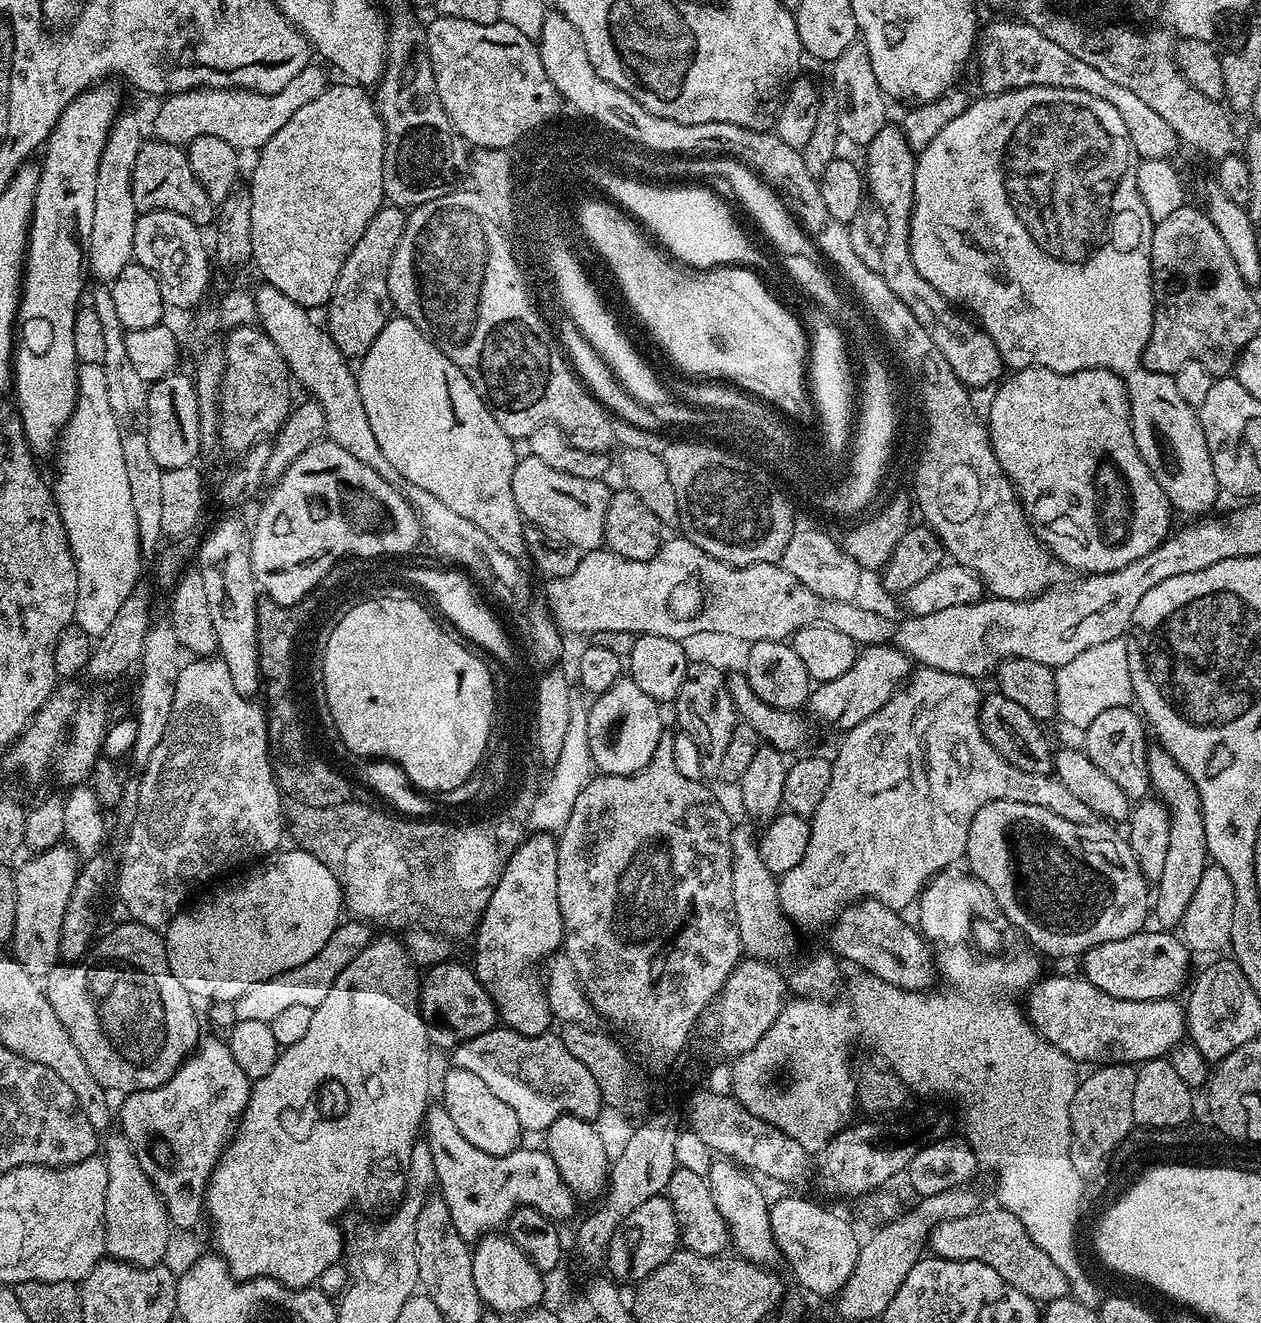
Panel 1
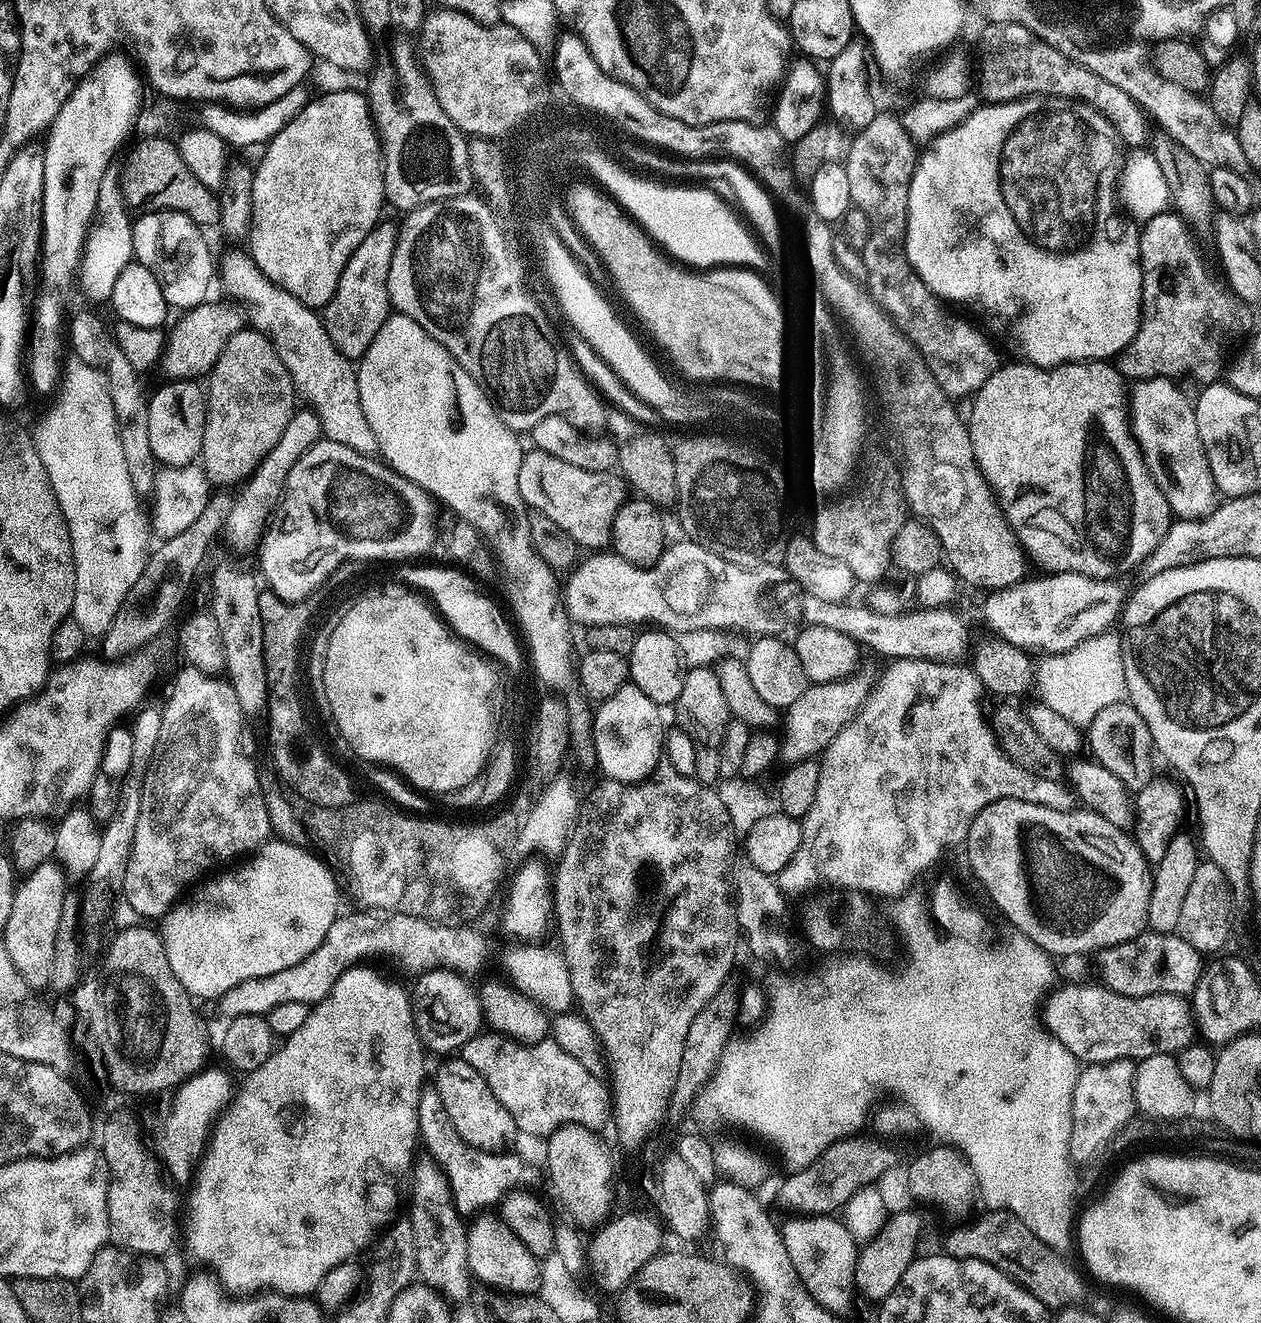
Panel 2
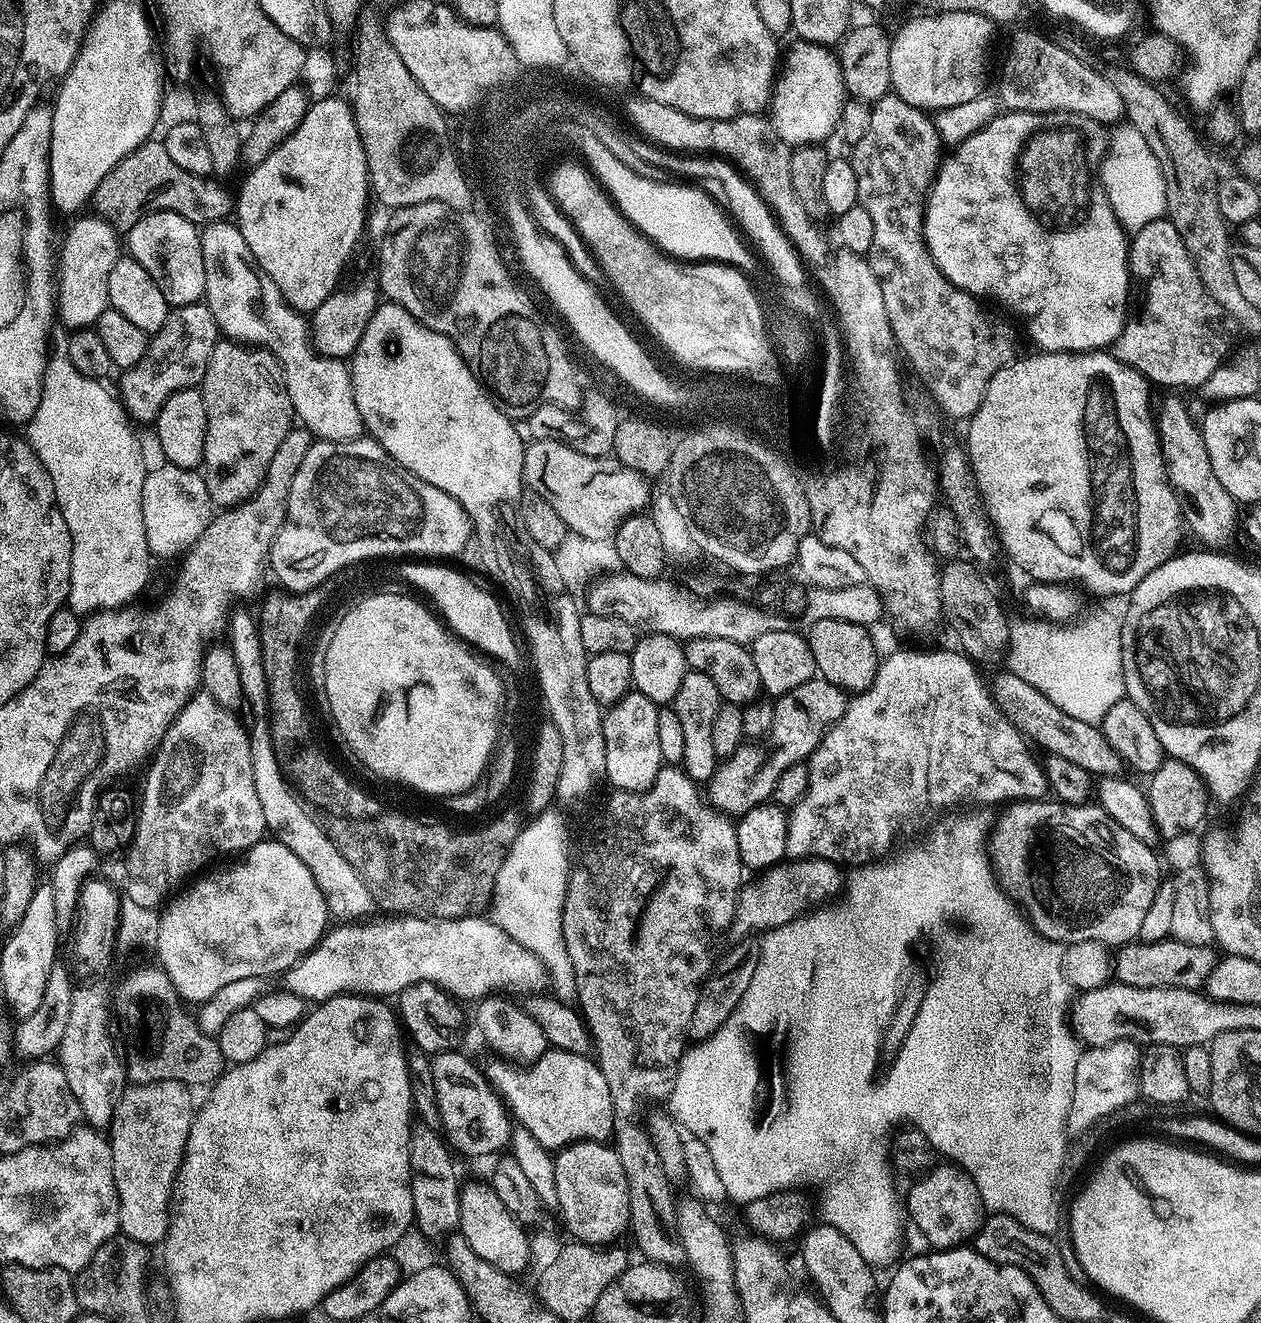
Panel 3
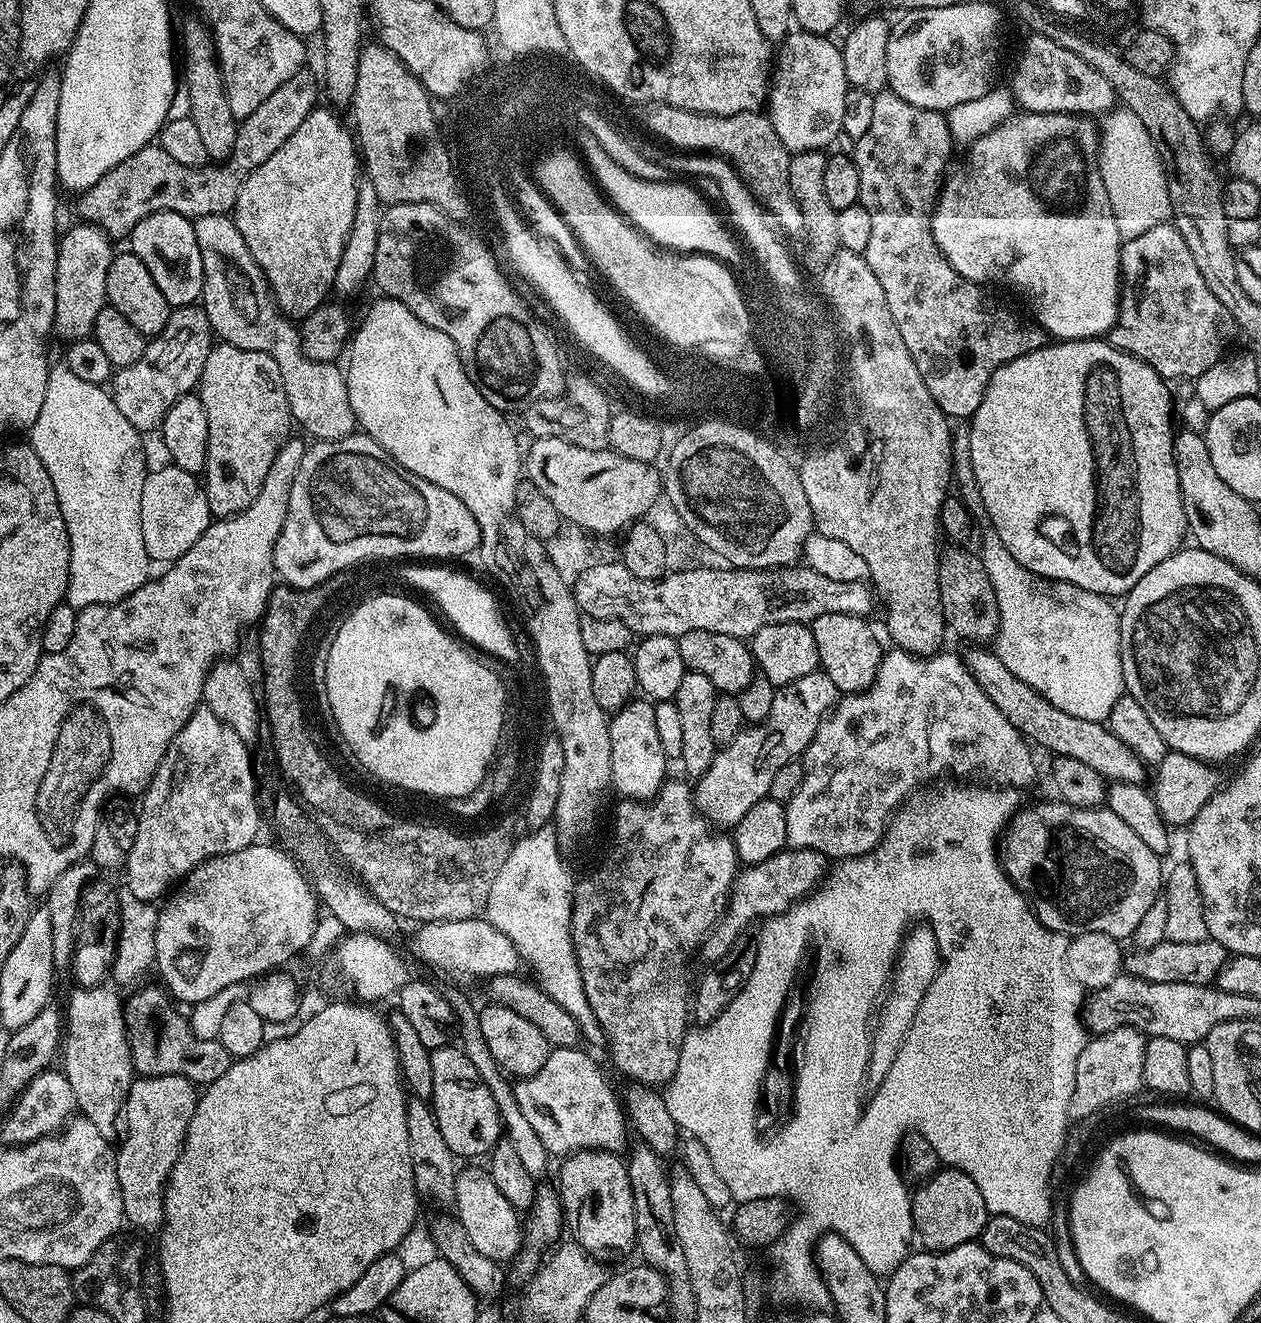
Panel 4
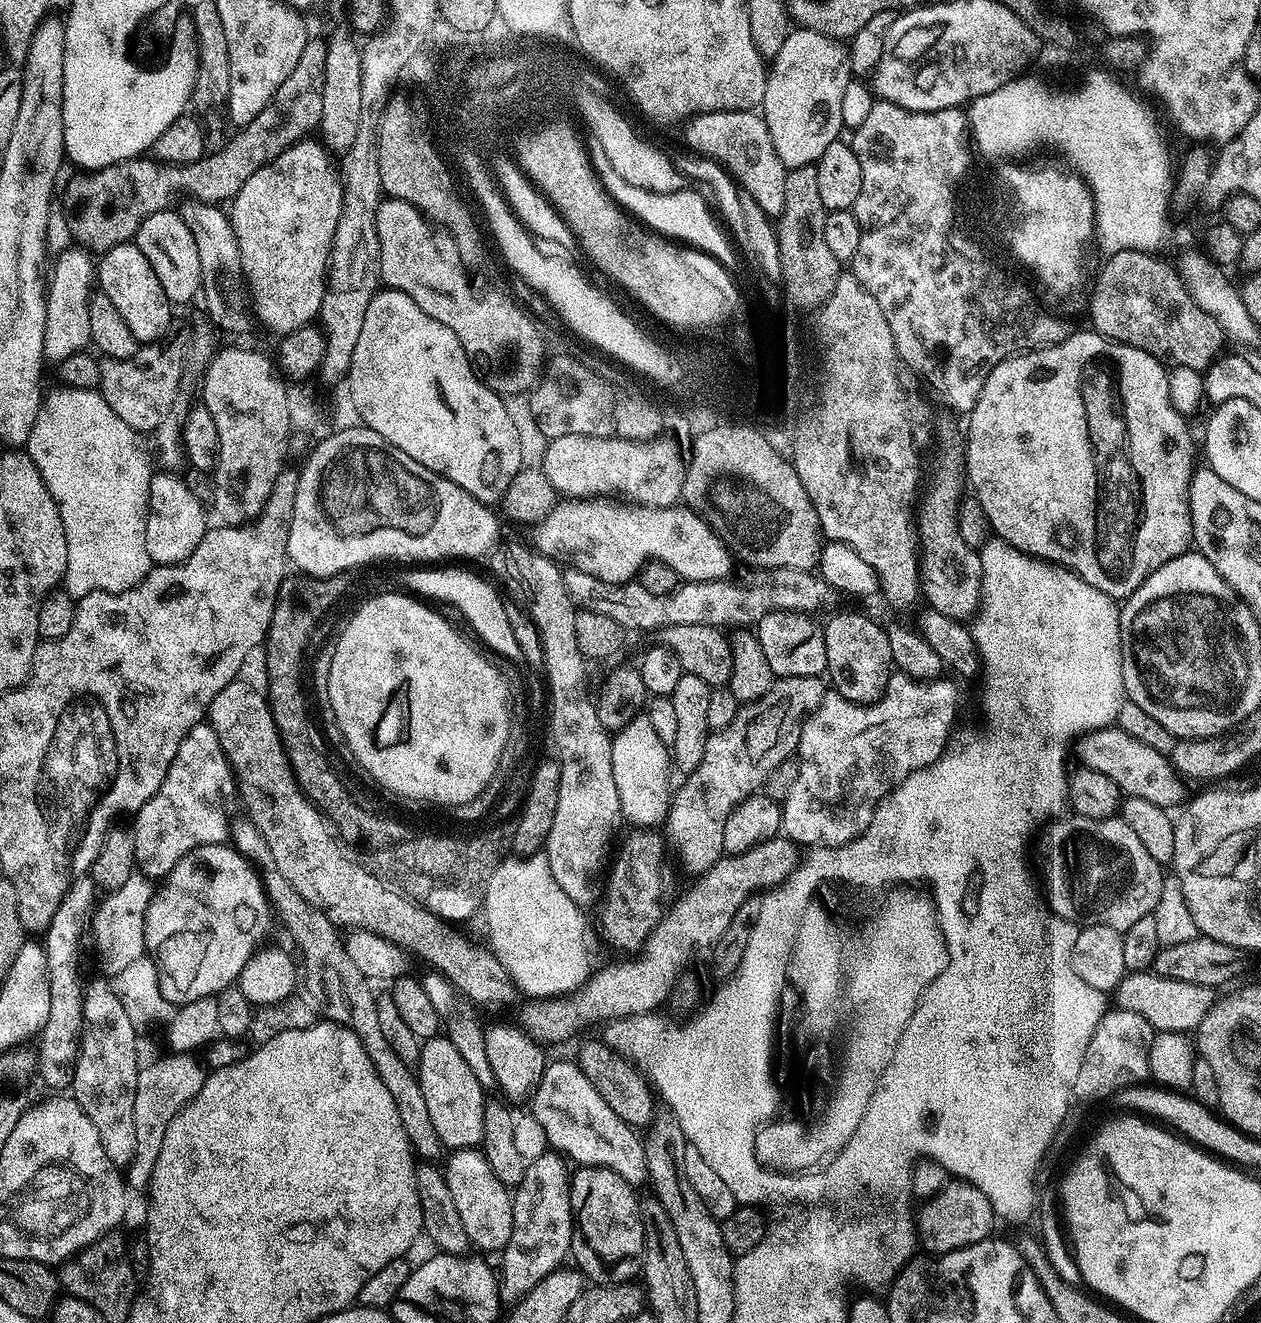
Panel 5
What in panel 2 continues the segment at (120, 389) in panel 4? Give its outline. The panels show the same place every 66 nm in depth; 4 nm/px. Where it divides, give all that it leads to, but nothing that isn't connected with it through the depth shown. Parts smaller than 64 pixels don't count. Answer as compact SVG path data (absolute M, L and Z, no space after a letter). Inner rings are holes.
M207 300L189 308L179 315L181 317L172 330L167 331L164 352L161 353L158 363L159 371L164 371L167 379L195 379L211 371L224 349L225 342L244 326L243 313L237 307L223 303Z

